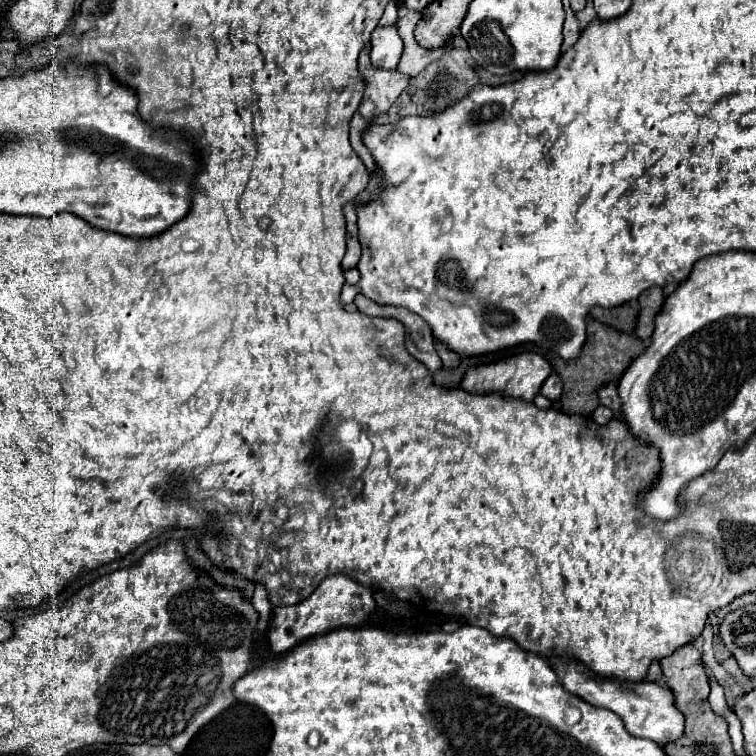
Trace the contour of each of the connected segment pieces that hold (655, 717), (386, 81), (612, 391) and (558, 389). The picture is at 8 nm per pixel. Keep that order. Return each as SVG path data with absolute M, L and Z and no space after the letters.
M550 659L550 663L558 671L558 677L560 677L562 685L566 687L566 691L582 697L584 701L588 701L594 707L604 707L604 709L610 709L612 713L616 713L622 719L626 731L632 733L634 737L644 737L644 739L656 741L658 745L666 745L666 743L682 737L684 717L682 717L682 711L674 705L674 695L670 689L660 687L658 683L646 683L646 681L640 681L640 683L624 681L622 683L616 679L600 677L576 661Z
M370 43L360 53L360 73L366 79L364 101L370 101L372 103L370 107L374 107L372 117L388 111L388 107L400 97L400 93L410 83L410 79L398 69L382 71L374 67L370 61Z
M610 383L606 385L604 389L598 391L600 393L600 401L610 407L614 413L622 413L622 401L618 401L618 387L616 383Z
M552 373L552 375L544 381L540 393L542 393L544 397L548 397L550 401L558 401L560 395L562 395L562 381L560 381L560 377L558 377L556 373Z

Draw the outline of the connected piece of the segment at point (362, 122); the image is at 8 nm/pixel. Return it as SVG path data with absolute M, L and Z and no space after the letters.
M356 111L354 117L352 117L352 121L350 121L350 143L352 143L354 151L360 155L360 159L364 161L366 169L372 173L372 171L374 171L374 159L372 159L370 151L366 149L366 145L362 145L362 131L364 131L368 125L370 125L370 121L368 121L360 111Z

